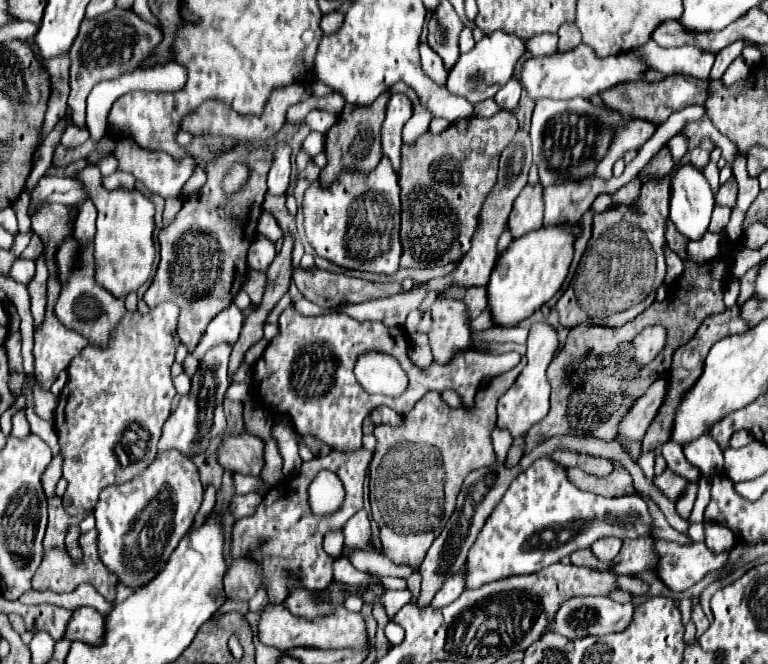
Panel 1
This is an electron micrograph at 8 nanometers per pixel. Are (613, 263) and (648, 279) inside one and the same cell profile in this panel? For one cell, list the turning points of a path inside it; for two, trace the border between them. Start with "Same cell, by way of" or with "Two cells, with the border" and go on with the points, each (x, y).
Same cell, by way of (631, 269)

